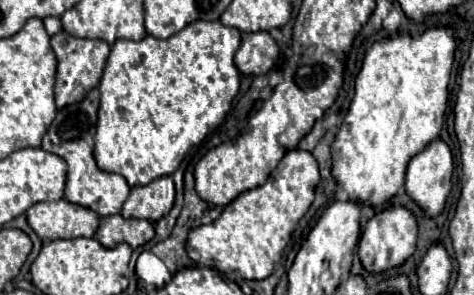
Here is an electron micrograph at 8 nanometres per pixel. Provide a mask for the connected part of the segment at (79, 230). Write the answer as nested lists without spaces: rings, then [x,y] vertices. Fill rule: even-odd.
[[[41,201],[27,211],[27,221],[41,239],[93,237],[99,227],[99,215],[93,209],[59,201]]]

